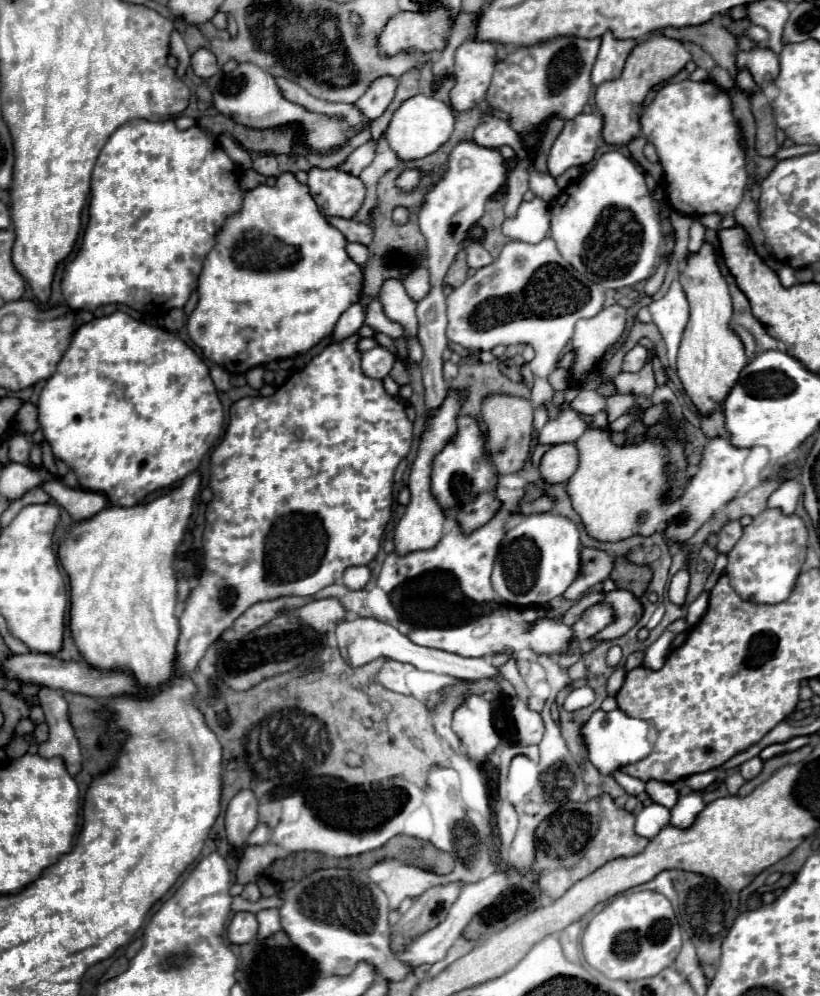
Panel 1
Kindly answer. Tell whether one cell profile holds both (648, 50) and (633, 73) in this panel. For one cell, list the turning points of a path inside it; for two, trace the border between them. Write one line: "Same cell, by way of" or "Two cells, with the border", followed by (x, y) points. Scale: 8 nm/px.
Same cell, by way of (643, 61)

